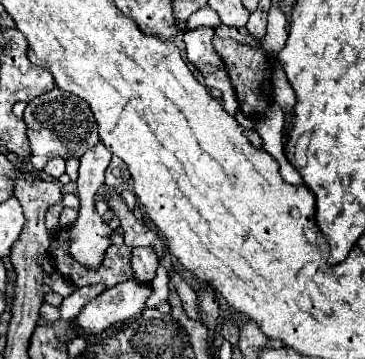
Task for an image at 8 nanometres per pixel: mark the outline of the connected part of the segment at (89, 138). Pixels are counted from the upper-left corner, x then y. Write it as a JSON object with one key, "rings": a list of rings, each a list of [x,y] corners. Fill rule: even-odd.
{"rings":[[[54,87],[52,91],[32,99],[24,111],[24,121],[28,125],[28,139],[30,139],[30,163],[34,169],[42,171],[44,165],[52,157],[78,157],[76,153],[82,153],[92,149],[100,137],[98,137],[98,125],[90,111],[90,105],[76,97],[74,93],[62,91]]]}

